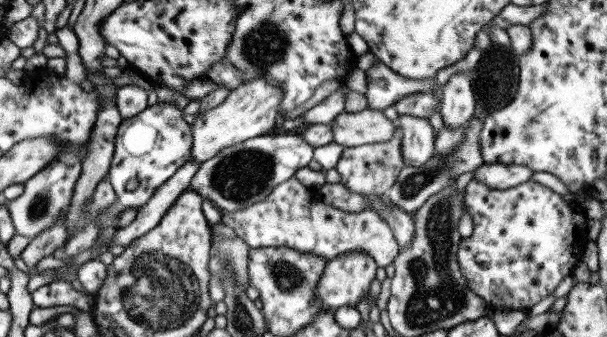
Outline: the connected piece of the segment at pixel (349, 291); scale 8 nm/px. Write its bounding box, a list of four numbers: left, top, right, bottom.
[315,251,377,310]

